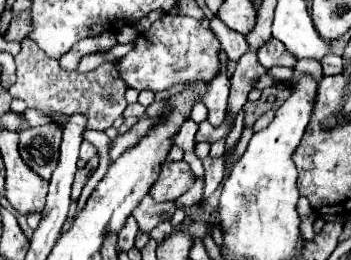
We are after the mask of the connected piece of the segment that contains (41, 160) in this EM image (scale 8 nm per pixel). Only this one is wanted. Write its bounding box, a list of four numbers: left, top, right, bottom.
[20,121,62,181]

